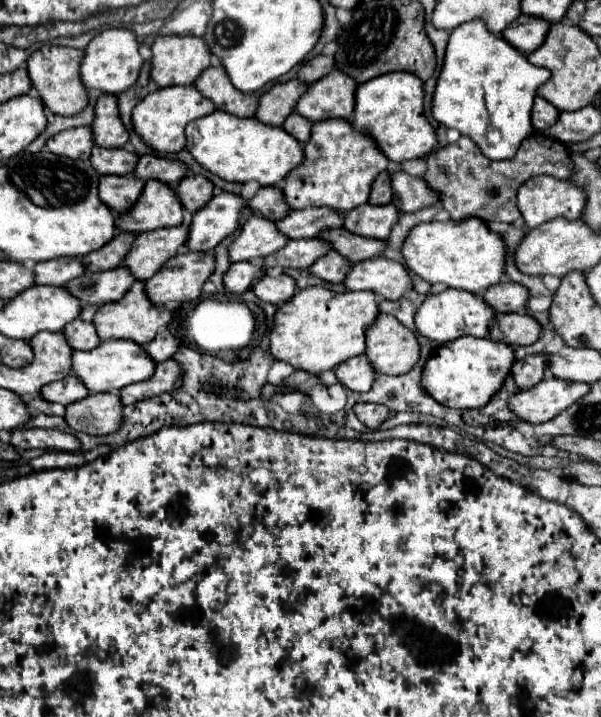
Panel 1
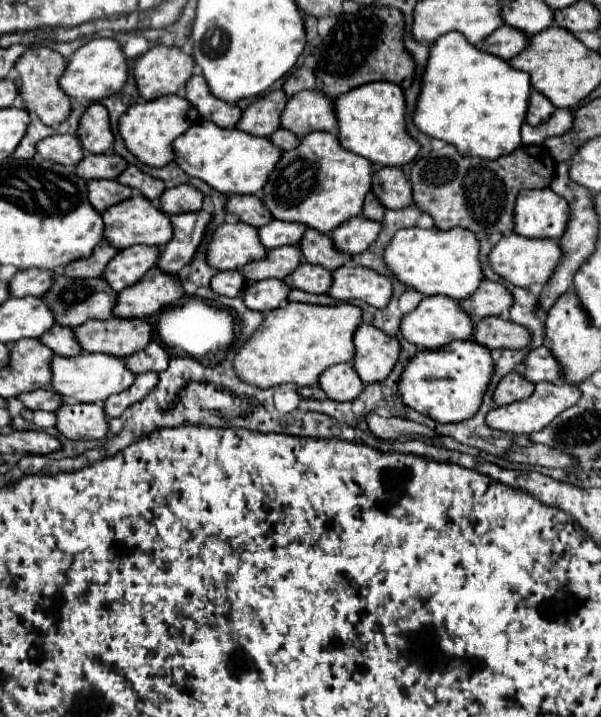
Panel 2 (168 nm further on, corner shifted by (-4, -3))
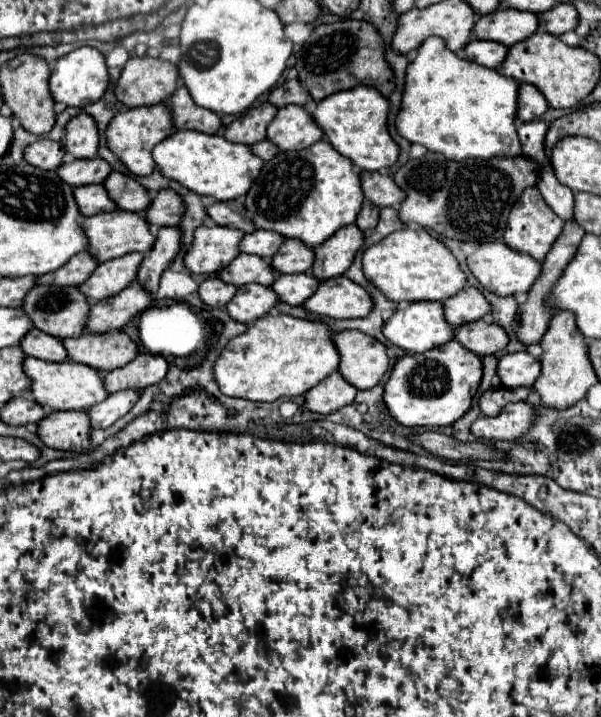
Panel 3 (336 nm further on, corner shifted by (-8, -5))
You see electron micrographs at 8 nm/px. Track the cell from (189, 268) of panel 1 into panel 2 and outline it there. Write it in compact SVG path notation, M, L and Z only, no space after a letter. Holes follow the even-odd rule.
M152 267L138 283L118 293L112 315L120 319L140 319L170 307L184 295L182 285L172 275L162 275Z

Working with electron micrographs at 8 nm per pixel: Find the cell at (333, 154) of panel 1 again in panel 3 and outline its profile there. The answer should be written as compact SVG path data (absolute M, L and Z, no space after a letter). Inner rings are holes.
M322 139L302 151L280 151L264 163L260 177L246 195L246 209L258 229L272 229L286 239L296 237L316 247L340 227L352 225L362 201L360 173L350 165L348 157L342 157Z

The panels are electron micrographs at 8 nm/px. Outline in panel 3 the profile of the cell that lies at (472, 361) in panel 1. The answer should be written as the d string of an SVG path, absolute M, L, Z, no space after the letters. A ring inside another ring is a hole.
M448 341L446 345L440 345L436 349L420 353L420 355L404 355L402 359L398 359L388 383L384 385L384 401L390 409L390 415L406 427L452 425L454 421L458 421L458 417L462 417L462 413L466 413L466 409L470 409L472 397L478 391L478 385L482 381L482 369L484 369L482 359L478 355L470 353L468 349L462 349L462 345L458 345L458 341Z

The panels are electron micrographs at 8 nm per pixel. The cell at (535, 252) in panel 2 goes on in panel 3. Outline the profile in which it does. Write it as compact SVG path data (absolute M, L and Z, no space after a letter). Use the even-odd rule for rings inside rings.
M494 241L484 243L476 253L472 253L468 259L470 271L476 275L476 279L492 293L496 295L516 295L516 293L528 293L530 285L538 279L538 273L542 273L542 261L534 261L532 257L526 257L526 253L518 253L508 249L506 243Z

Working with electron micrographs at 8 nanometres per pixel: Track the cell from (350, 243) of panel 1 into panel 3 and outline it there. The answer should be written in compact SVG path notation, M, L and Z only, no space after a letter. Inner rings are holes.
M286 241L286 245L272 257L272 265L276 265L278 273L310 273L310 265L314 265L314 249L306 249L300 241Z

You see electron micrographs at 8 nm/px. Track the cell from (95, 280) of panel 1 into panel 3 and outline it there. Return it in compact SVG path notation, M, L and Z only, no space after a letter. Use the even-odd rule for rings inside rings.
M36 285L24 299L24 311L32 319L34 327L40 331L46 331L54 337L66 339L66 337L78 337L86 329L86 321L90 315L90 301L84 293L80 293L80 287L66 287L58 289L56 285Z

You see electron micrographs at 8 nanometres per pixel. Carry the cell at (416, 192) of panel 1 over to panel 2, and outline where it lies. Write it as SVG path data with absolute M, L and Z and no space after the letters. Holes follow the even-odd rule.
M378 167L372 177L372 193L386 209L404 209L412 205L410 181L402 169Z

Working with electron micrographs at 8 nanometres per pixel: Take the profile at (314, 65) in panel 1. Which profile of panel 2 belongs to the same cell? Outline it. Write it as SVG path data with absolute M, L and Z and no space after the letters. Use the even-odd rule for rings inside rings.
M298 67L296 71L292 71L292 75L288 75L286 83L282 85L282 91L286 93L286 97L292 97L294 93L302 91L302 89L316 89L316 79L314 79L314 69L308 67Z

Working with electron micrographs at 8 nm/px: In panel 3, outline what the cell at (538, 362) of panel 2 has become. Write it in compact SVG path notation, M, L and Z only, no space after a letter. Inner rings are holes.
M528 351L504 355L498 363L498 375L504 387L532 387L540 377L540 361L532 357Z

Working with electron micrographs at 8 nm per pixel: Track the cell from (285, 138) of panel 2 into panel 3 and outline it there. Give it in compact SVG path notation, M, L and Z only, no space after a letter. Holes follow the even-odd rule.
M262 141L262 143L256 143L254 147L252 147L252 151L258 155L258 157L262 157L264 161L270 161L276 153L278 153L278 149L276 149L276 145L272 143L272 141Z

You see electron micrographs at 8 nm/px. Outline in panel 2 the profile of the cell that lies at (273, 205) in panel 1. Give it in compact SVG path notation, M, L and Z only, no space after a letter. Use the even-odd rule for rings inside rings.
M232 195L232 197L228 197L226 211L236 215L238 221L252 225L256 229L260 229L262 225L272 221L266 207L262 207L262 201L254 195Z

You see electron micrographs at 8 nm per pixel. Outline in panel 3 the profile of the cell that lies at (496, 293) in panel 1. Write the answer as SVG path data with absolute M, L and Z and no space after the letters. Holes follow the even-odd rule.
M464 287L462 293L444 301L446 321L452 325L466 325L466 321L478 321L486 313L492 313L492 305L476 287Z

